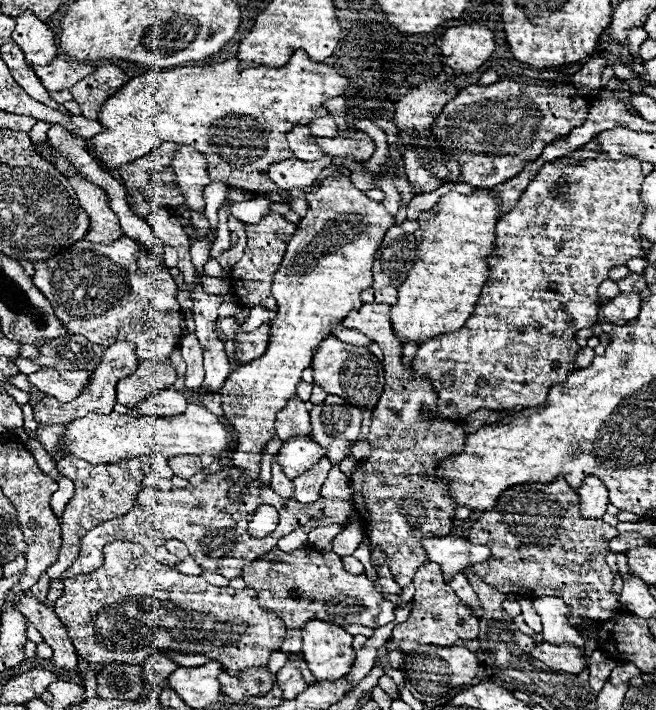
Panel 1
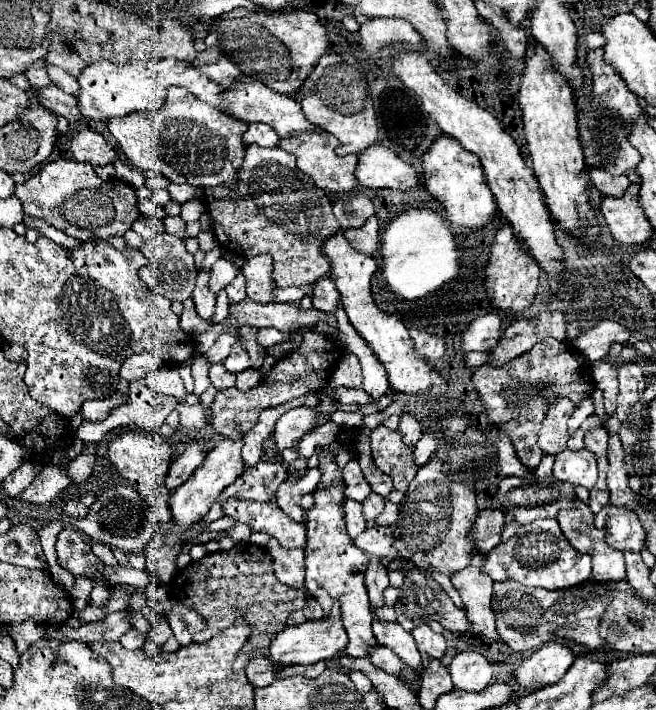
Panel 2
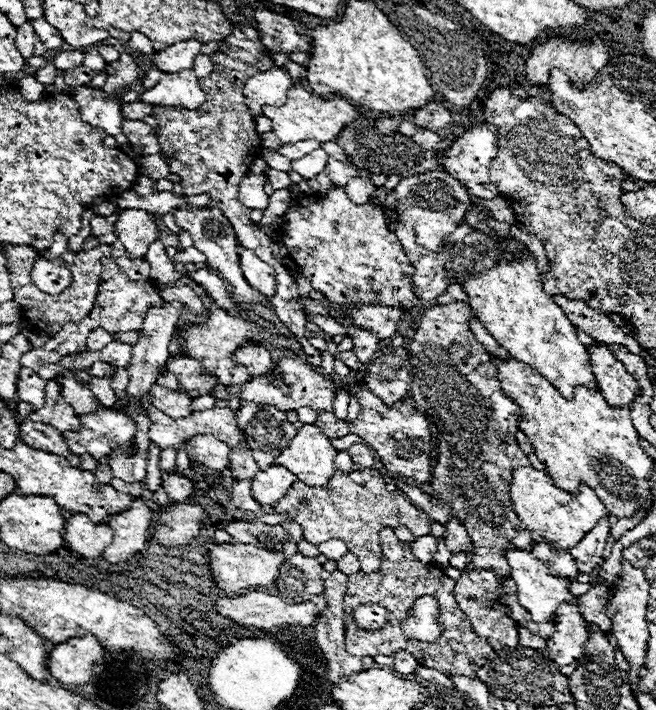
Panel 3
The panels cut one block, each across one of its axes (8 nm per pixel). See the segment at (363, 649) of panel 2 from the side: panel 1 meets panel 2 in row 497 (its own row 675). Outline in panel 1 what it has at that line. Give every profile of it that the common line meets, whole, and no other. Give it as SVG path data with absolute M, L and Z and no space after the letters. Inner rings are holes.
M310 620L302 628L302 640L304 660L318 682L334 682L350 672L356 652L352 648L352 636L342 626Z

